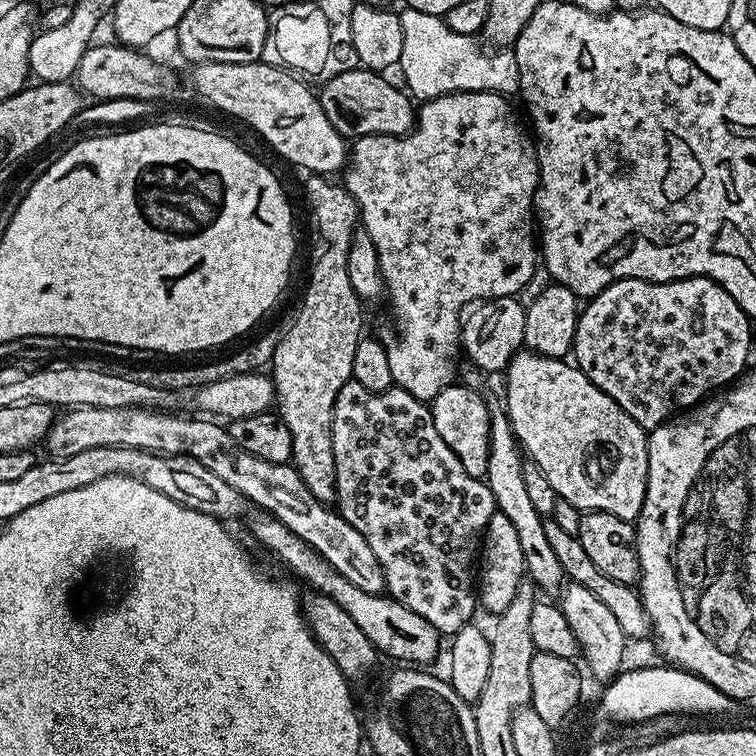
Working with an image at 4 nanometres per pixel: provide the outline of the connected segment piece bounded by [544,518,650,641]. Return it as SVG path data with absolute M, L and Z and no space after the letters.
M545 519L544 529L546 530L546 539L550 541L550 546L558 558L558 563L562 566L565 577L571 583L586 586L586 590L590 590L590 594L596 595L614 613L618 626L622 626L624 635L629 641L640 640L644 635L649 635L650 621L637 589L631 584L614 582L614 578L606 578L606 574L602 574L602 570L598 570L598 566L594 566L594 562L590 562L590 557L587 556L580 539L574 534L566 534L566 530L562 530L562 526L558 526L556 520Z

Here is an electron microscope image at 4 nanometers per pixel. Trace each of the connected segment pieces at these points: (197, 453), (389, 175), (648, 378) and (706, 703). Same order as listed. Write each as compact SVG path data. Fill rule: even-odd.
M125 408L68 410L63 413L64 417L61 420L59 417L53 423L52 429L48 431L46 437L46 445L48 444L49 450L52 451L49 453L53 457L73 456L81 453L82 450L94 447L136 447L162 455L186 455L196 459L228 485L234 486L259 511L278 517L287 528L294 530L294 534L298 534L298 538L302 538L302 542L314 546L314 550L318 550L318 554L322 554L322 558L326 558L326 562L330 562L330 566L334 566L334 570L338 570L338 574L342 574L342 578L346 578L346 582L350 582L350 586L358 586L358 590L366 590L366 594L375 596L379 596L385 591L384 571L378 558L374 555L374 550L370 550L370 545L366 543L366 538L362 538L362 534L358 534L358 530L354 530L354 526L350 526L350 522L346 522L346 518L342 518L339 511L322 503L318 498L314 498L314 494L310 494L310 490L302 482L298 470L293 468L291 463L266 462L266 458L258 458L254 454L250 454L240 448L239 442L229 434L227 427L215 419L186 420L180 416L170 416L166 412L169 411L144 408L130 411Z
M451 92L445 96L435 96L433 100L425 100L419 105L416 123L405 136L358 136L348 153L342 183L356 199L362 227L370 234L370 238L374 238L386 300L392 303L392 316L396 319L396 341L387 345L392 383L425 402L431 402L446 385L457 379L456 355L459 357L462 352L460 325L465 309L477 302L493 300L496 296L516 296L522 286L530 282L530 274L534 274L538 267L538 244L534 239L534 201L536 190L540 187L540 163L536 161L536 146L529 129L520 125L508 100L507 95L498 92Z
M709 276L667 280L665 284L615 280L585 304L588 305L585 308L583 305L576 317L576 337L571 350L574 363L598 390L618 402L618 406L646 430L658 427L685 410L695 409L705 397L731 385L749 367L753 325L738 302Z
M661 665L621 671L619 676L605 687L607 689L600 700L600 712L613 721L630 722L640 717L643 719L674 712L724 714L734 707L732 697L722 694L700 676L676 666Z

